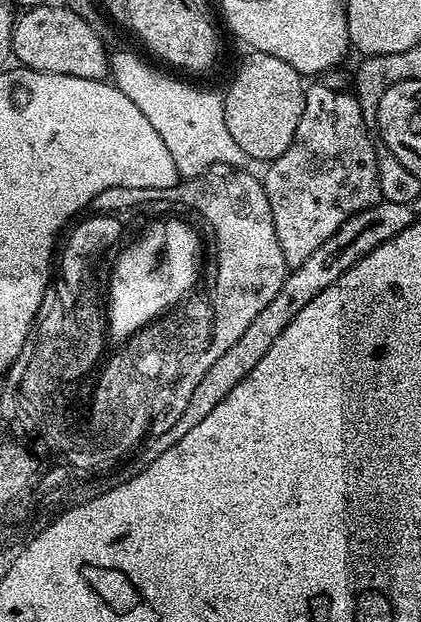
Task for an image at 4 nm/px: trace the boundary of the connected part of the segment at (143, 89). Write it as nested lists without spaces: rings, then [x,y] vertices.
[[[118,50],[109,55],[109,77],[144,117],[148,124],[160,132],[160,140],[168,148],[172,156],[172,164],[176,164],[179,175],[183,179],[199,178],[207,170],[220,166],[242,168],[248,159],[244,148],[232,140],[228,133],[228,124],[224,124],[224,108],[219,95],[209,94],[206,90],[197,90],[178,78],[169,78],[161,74],[154,66],[149,66],[142,58],[137,58],[130,50]]]

